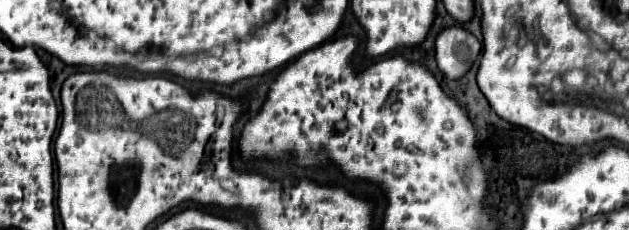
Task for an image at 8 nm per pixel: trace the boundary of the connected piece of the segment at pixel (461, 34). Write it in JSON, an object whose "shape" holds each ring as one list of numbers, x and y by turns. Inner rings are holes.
{"shape":[[448,27,436,37,438,69,448,79,462,79,482,51,482,43,464,27]]}

